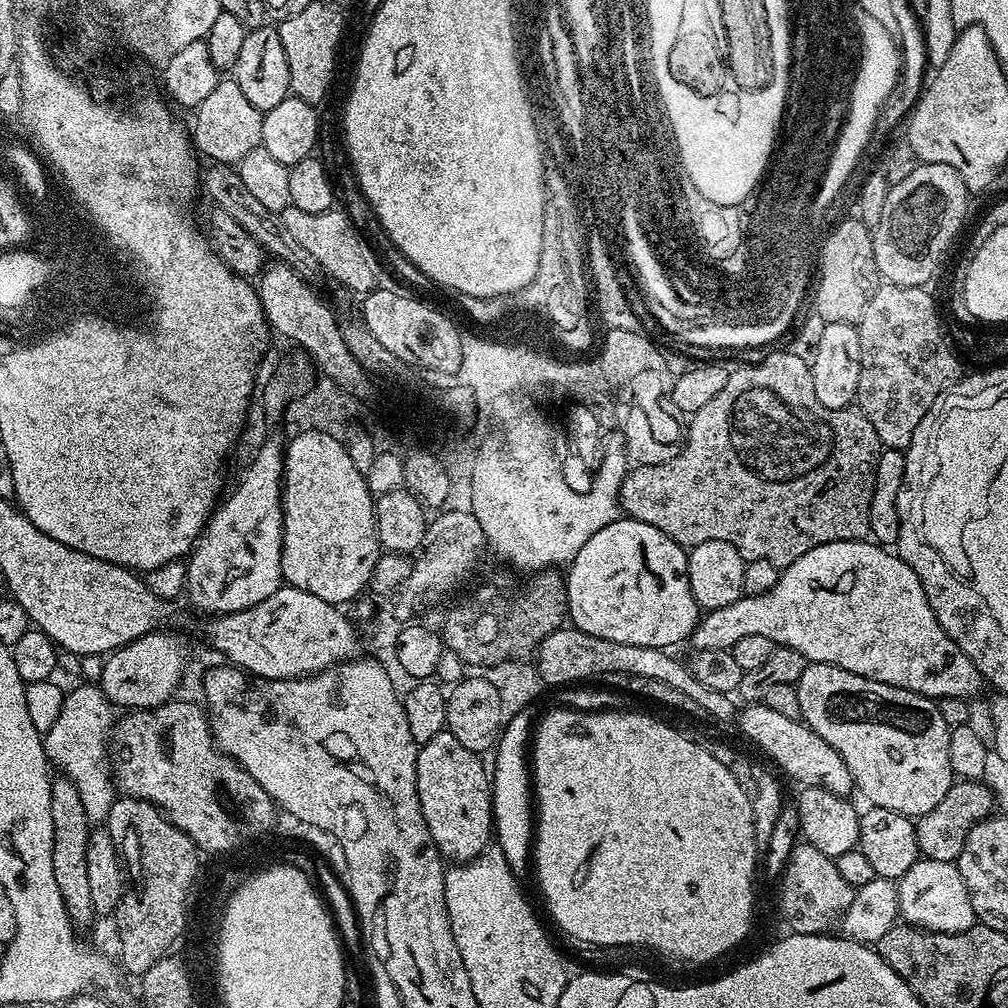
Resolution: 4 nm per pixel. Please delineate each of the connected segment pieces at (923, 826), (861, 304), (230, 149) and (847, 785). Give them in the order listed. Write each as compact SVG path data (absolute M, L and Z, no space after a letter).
M957 779L950 786L946 798L942 798L942 802L934 806L934 810L915 821L921 857L947 864L955 862L964 849L966 834L970 834L973 826L993 815L993 812L994 799L987 785L979 780Z
M841 225L831 229L823 248L822 265L827 275L825 290L822 292L820 311L828 318L828 324L851 324L853 316L860 316L866 310L866 302L874 294L882 277L874 262L872 237L865 236L860 225Z
M222 78L212 93L194 110L196 121L190 124L190 138L201 157L209 156L209 161L231 166L239 165L250 150L261 147L262 122L264 113L248 101L242 94L242 86L234 78Z
M752 702L747 706L749 708L741 707L738 712L741 734L752 743L749 745L763 752L771 763L773 760L781 773L784 771L786 775L801 780L801 785L825 788L842 797L847 797L848 791L853 791L852 772L846 762L842 762L838 750L834 750L834 746L830 746L830 742L822 739L813 728L800 720L791 720L783 714L777 714L763 702Z

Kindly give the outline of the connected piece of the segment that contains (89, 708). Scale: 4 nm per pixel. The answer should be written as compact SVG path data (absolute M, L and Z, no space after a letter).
M88 682L81 683L80 688L67 693L64 698L64 705L58 720L48 732L43 733L44 753L49 761L61 768L63 779L70 781L78 790L78 798L82 800L82 806L86 810L89 821L107 821L108 811L114 799L114 772L110 767L110 756L108 760L108 735L113 735L114 720L112 724L112 712L114 705L109 702L100 691L99 687L88 685Z

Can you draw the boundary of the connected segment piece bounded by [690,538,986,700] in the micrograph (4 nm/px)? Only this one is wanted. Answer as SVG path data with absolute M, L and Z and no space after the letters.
M868 538L847 540L846 542L826 542L822 546L814 546L814 550L806 550L806 554L802 554L802 558L798 558L798 562L790 562L790 566L781 571L778 582L774 582L774 586L766 594L742 595L740 599L731 602L728 606L705 611L701 615L699 624L692 631L690 644L693 644L692 648L697 652L706 650L726 651L732 649L734 642L739 642L741 638L747 638L747 636L753 634L770 638L770 642L774 642L778 646L796 650L804 655L808 662L833 664L842 670L850 670L850 674L858 674L862 678L870 678L874 682L882 682L886 686L910 690L919 696L929 698L953 696L954 698L968 700L973 698L972 696L978 695L983 688L986 688L986 681L974 666L974 662L970 662L970 658L966 658L966 654L962 654L962 650L949 638L946 630L942 630L942 626L938 626L938 618L934 618L934 610L930 610L930 602L926 602L926 590L922 590L922 582L918 582L918 574L914 574L914 570L910 570L910 566L906 566L906 562L902 562L902 558L895 551L889 550Z

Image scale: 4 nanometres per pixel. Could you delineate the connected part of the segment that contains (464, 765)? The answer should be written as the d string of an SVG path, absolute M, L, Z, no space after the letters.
M447 730L434 734L430 742L419 745L416 754L418 802L422 806L422 814L426 818L432 843L436 845L441 857L448 862L470 862L489 847L494 836L492 781L489 769L487 767L484 769L484 764L480 760L483 759L477 753L466 750L466 746L462 746L462 742L458 742L458 738L454 738L454 734L450 734Z

